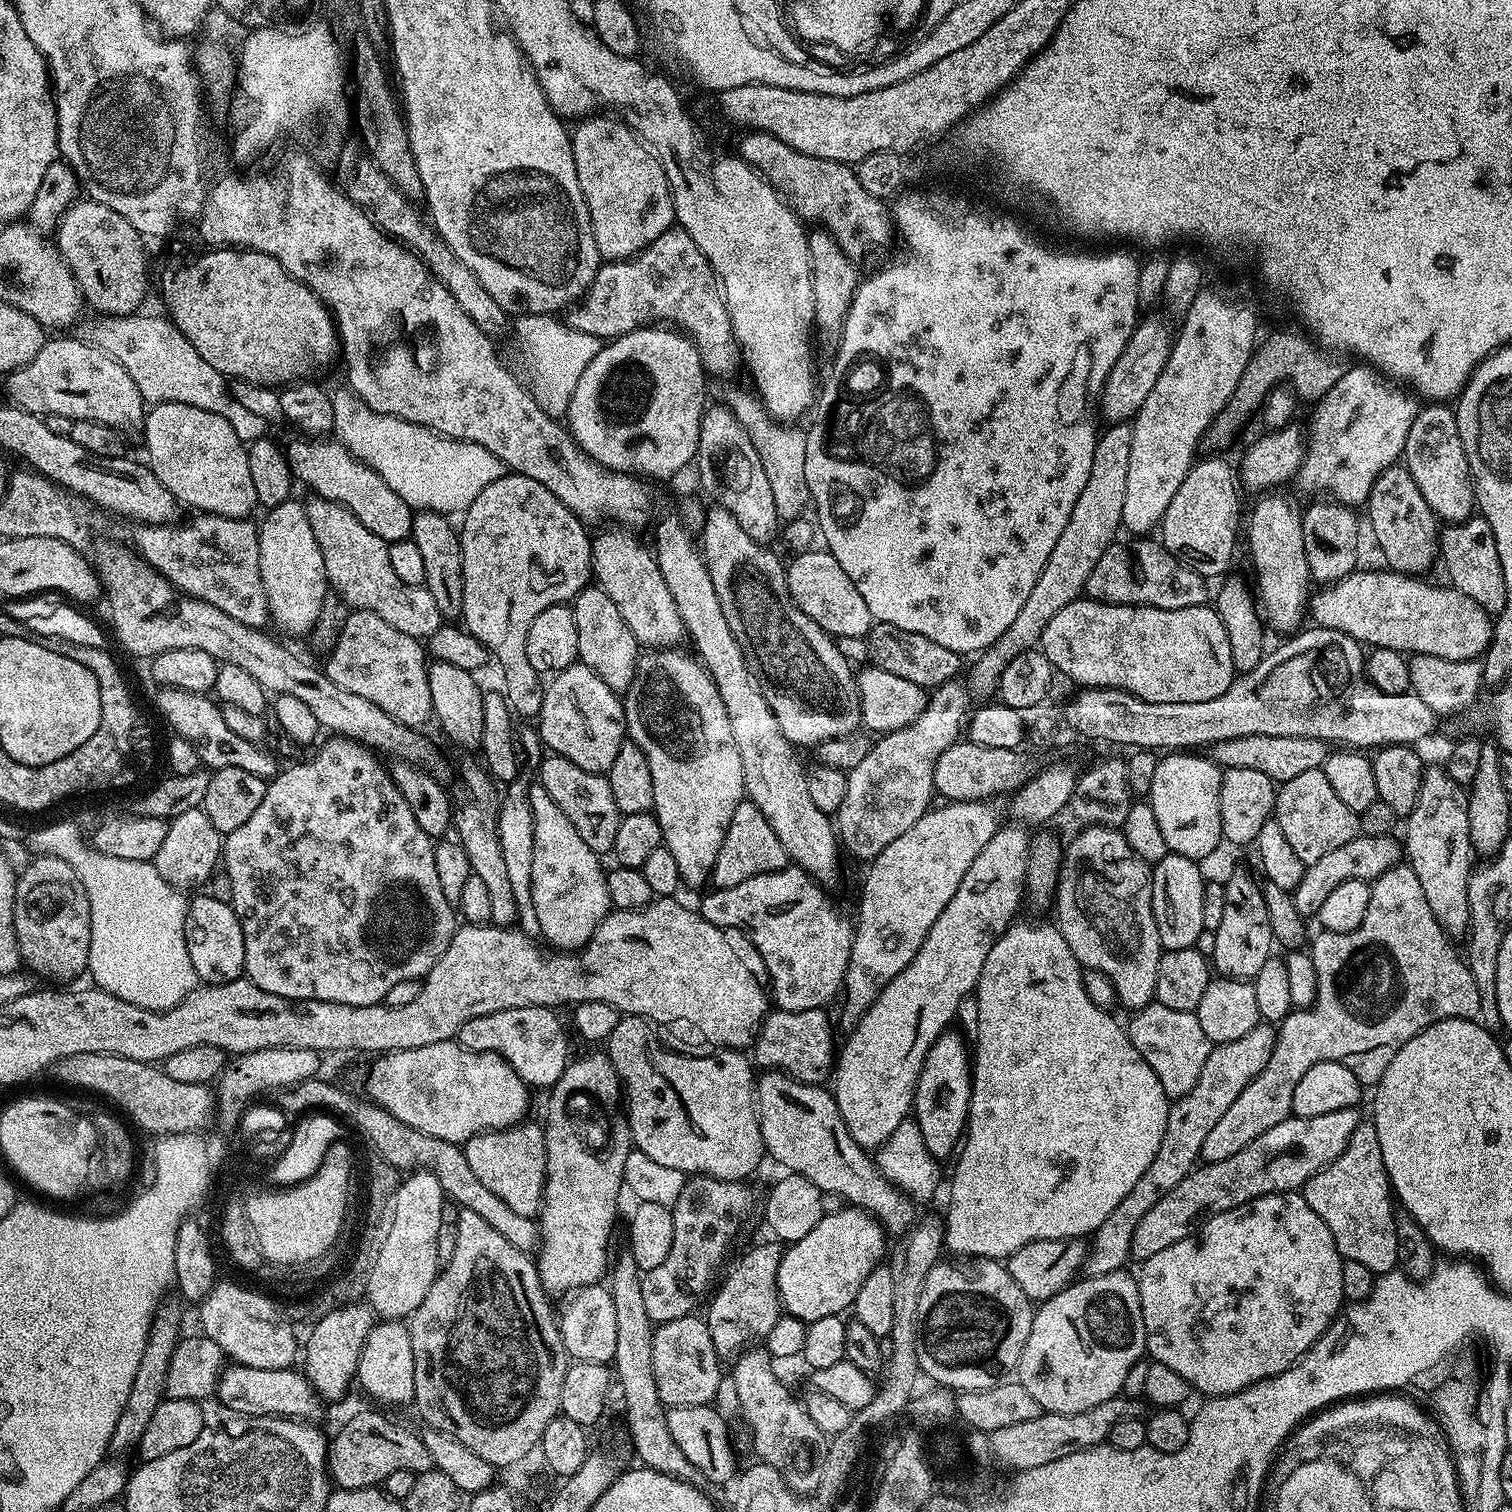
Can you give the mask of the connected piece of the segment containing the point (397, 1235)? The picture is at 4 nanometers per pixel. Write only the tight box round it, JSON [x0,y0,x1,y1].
[366,1170,446,1321]

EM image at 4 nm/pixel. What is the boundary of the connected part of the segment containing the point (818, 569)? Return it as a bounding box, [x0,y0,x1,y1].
[787,550,873,640]

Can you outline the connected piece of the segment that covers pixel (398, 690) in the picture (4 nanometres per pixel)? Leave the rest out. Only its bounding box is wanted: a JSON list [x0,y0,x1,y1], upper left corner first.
[322,611,432,729]

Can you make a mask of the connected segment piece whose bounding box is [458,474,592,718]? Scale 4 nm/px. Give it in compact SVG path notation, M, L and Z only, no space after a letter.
M505 474L499 476L494 482L490 482L490 486L486 486L486 490L482 490L482 494L478 494L478 498L474 498L474 502L470 502L467 512L463 513L462 520L464 520L464 525L459 525L458 535L460 537L460 549L462 550L462 578L464 579L462 610L460 611L463 627L471 636L478 638L478 642L482 642L488 647L493 661L497 660L500 663L500 672L504 675L502 691L513 713L517 717L539 717L542 710L544 688L541 685L528 684L534 679L534 676L530 662L526 658L526 634L530 630L530 622L534 622L534 618L538 618L538 614L542 614L542 610L546 610L555 604L568 604L575 600L576 595L583 588L589 587L590 577L592 576L592 541L589 529L584 521L579 520L566 506L562 506L562 502L558 502L558 498L554 498L554 494L550 494L550 490L546 490L546 486L542 486L542 482L534 482L534 478L515 474Z

